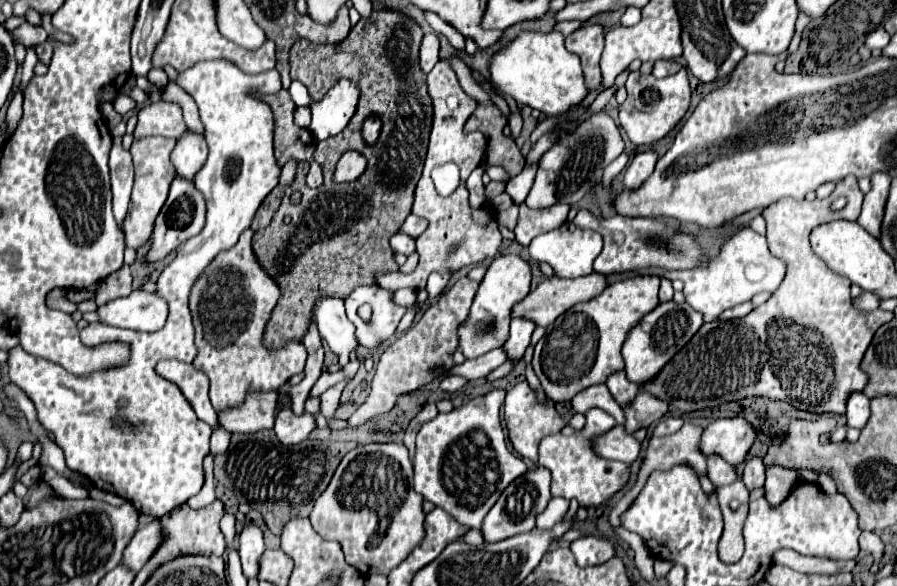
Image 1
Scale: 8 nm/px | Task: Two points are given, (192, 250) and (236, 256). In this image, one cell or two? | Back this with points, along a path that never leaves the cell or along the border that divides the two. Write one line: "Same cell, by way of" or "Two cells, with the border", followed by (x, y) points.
Two cells, with the border (197, 279), (221, 251), (229, 250), (238, 242), (240, 234), (245, 230)

